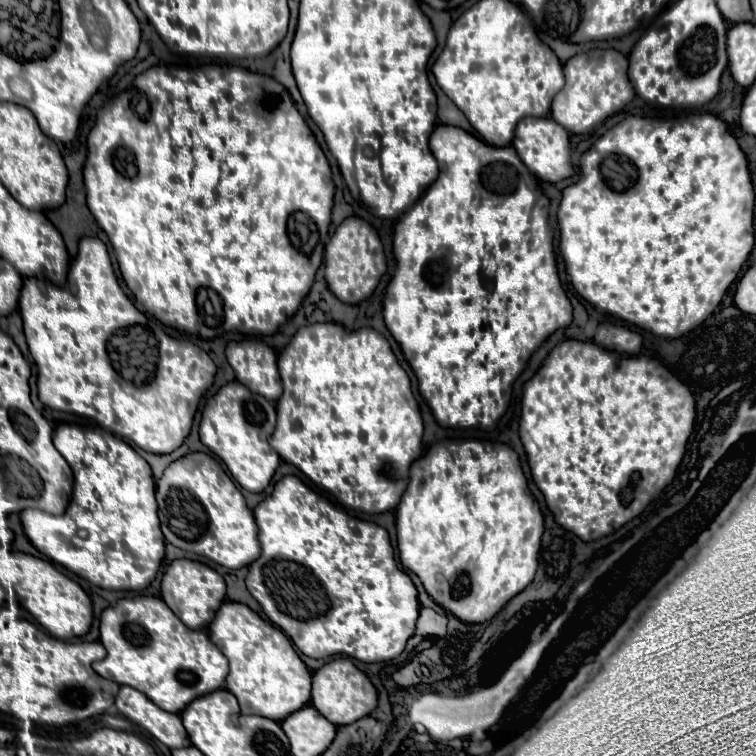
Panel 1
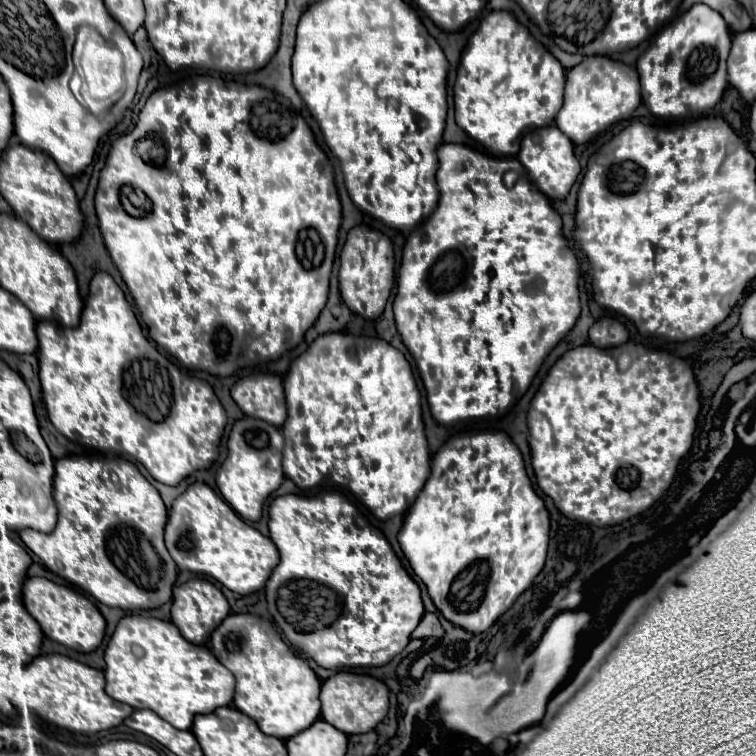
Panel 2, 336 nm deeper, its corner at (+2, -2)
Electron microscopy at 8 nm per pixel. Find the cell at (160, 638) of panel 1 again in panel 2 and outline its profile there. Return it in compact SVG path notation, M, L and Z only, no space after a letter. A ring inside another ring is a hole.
M138 614L124 616L108 642L104 660L106 694L110 698L132 708L148 708L178 730L190 730L196 714L210 714L220 706L228 706L234 696L234 676L230 674L230 670L226 670L208 648L184 640L172 622L164 622L158 618L146 618Z

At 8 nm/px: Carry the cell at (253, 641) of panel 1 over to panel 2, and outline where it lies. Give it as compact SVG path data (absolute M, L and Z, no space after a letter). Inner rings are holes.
M230 614L224 618L212 634L212 652L236 678L234 706L250 716L266 736L288 740L318 720L318 676L262 616Z

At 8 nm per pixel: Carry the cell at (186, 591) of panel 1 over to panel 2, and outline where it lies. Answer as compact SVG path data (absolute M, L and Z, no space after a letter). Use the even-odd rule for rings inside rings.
M188 580L186 584L180 584L174 588L174 600L172 600L172 622L178 626L180 634L192 642L192 644L204 644L208 642L210 634L214 632L214 628L230 614L230 606L224 598L224 594L220 592L220 588L216 588L212 582L208 580Z

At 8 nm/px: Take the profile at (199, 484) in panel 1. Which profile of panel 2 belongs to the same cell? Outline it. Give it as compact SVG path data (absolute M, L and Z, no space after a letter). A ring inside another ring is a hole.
M194 482L176 498L166 524L166 550L180 570L206 574L236 594L252 594L266 586L278 564L278 548L240 516L208 486Z

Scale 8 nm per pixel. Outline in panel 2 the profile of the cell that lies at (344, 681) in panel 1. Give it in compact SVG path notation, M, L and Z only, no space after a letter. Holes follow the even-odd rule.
M338 672L322 684L322 692L320 692L322 718L348 736L350 734L364 734L364 732L374 730L386 718L388 696L390 696L388 686L384 682L372 678L372 676Z

